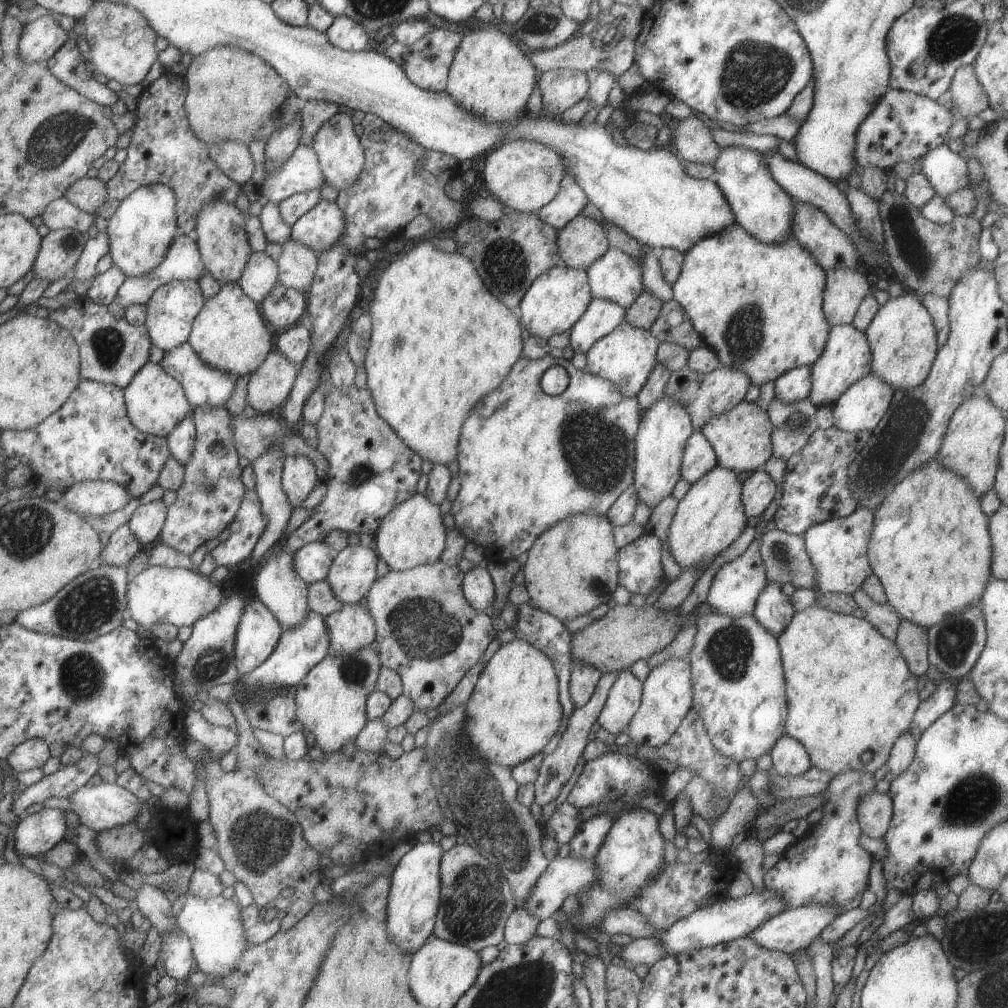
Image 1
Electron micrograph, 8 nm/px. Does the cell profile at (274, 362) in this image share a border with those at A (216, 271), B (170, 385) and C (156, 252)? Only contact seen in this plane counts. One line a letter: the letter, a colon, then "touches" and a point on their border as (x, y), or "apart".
A: apart
B: apart
C: apart

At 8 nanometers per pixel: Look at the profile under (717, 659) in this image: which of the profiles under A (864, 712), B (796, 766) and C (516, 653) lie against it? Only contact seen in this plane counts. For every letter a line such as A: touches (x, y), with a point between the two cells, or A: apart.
A: touches (783, 684)
B: touches (774, 742)
C: apart

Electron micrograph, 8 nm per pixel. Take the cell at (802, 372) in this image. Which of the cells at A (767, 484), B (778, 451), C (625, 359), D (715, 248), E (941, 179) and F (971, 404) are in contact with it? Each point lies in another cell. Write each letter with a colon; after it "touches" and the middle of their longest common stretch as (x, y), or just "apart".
A: apart
B: touches (789, 402)
C: apart
D: touches (790, 369)
E: apart
F: apart

